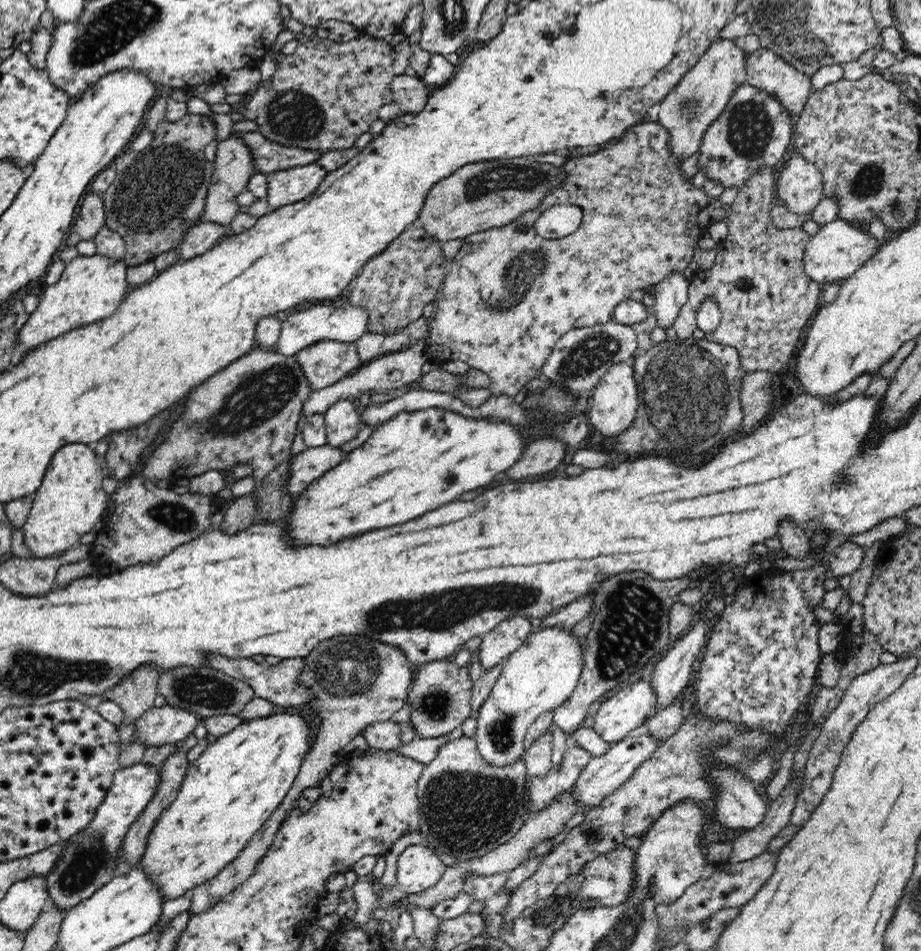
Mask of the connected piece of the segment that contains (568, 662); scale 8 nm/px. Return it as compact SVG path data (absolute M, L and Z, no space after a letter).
M554 628L534 630L526 637L524 644L504 660L500 676L476 712L477 726L471 736L486 763L490 763L490 766L508 766L516 763L523 756L526 732L537 716L554 710L571 697L582 672L584 639L585 636L573 637L568 630Z

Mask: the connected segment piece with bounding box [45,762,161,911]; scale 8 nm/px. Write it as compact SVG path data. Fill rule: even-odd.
M138 763L120 769L112 784L96 809L94 818L85 829L69 838L53 869L45 876L47 891L51 904L60 910L68 910L79 902L90 898L107 882L116 877L118 858L126 830L142 814L149 804L159 783L160 765L150 766Z

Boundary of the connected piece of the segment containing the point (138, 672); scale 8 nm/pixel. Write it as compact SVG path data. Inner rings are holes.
M140 665L108 692L109 699L121 706L125 718L118 725L118 733L124 744L136 742L133 722L141 717L158 696L157 682L160 670L154 665Z

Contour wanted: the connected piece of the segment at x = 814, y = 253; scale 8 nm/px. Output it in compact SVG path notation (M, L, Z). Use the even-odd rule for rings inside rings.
M836 219L819 228L819 232L810 237L804 249L803 267L808 279L824 286L828 283L840 283L850 278L866 261L870 260L882 246L869 233L868 229L853 226L845 220Z

